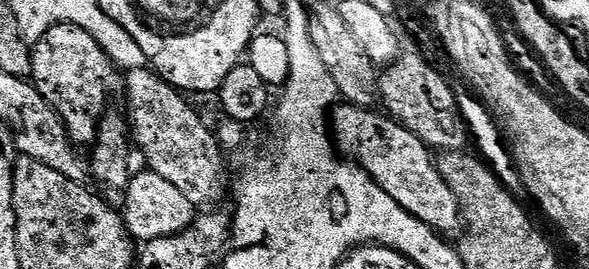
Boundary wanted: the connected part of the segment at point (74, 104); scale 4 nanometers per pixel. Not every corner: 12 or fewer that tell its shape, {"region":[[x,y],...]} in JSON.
{"region":[[82,28],[31,47],[36,90],[91,147],[121,71]]}

